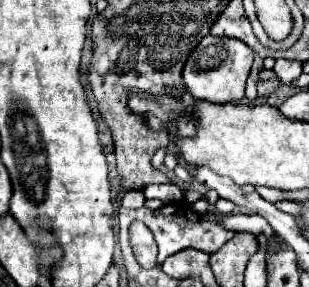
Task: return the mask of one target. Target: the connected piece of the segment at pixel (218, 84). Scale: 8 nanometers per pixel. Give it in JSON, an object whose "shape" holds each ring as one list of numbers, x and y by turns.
{"shape":[[206,35,198,47,190,53,190,59,186,61,186,67,182,69,182,81,186,91,192,97,210,101,210,103,232,103,240,101,244,97,244,85,252,67,254,51,240,39,230,39,230,37,210,37]]}

